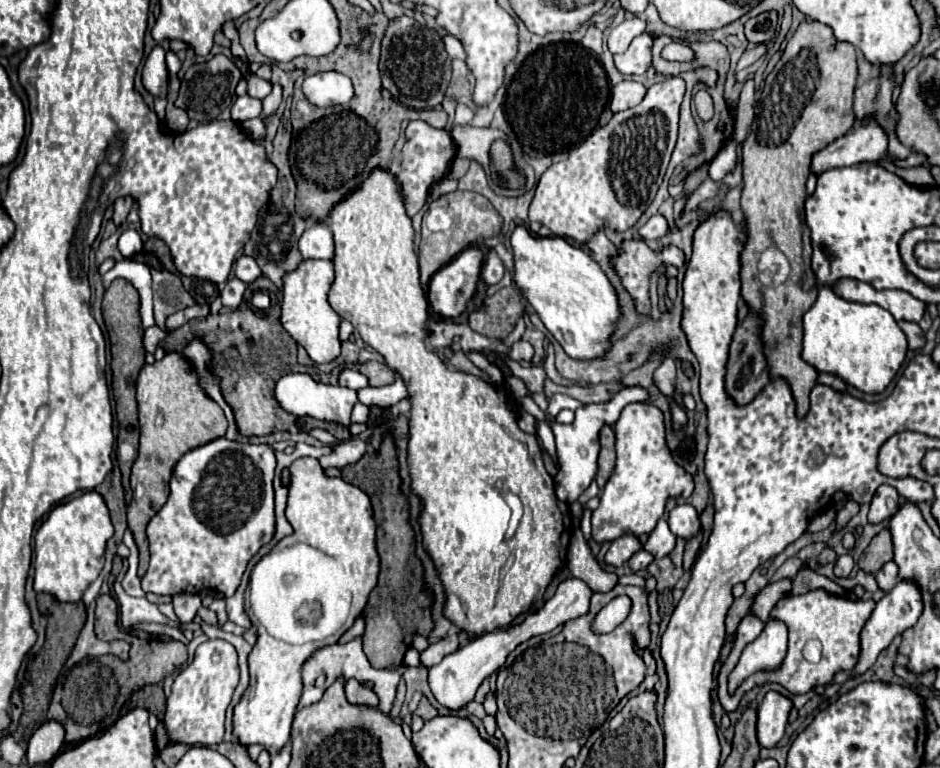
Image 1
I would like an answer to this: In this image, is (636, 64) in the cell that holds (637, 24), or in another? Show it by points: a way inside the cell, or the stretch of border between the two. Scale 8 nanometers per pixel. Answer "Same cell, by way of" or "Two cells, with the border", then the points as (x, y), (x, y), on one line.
Two cells, with the border (614, 55), (621, 52), (625, 52), (625, 50), (629, 48), (631, 42), (637, 36), (646, 33)

